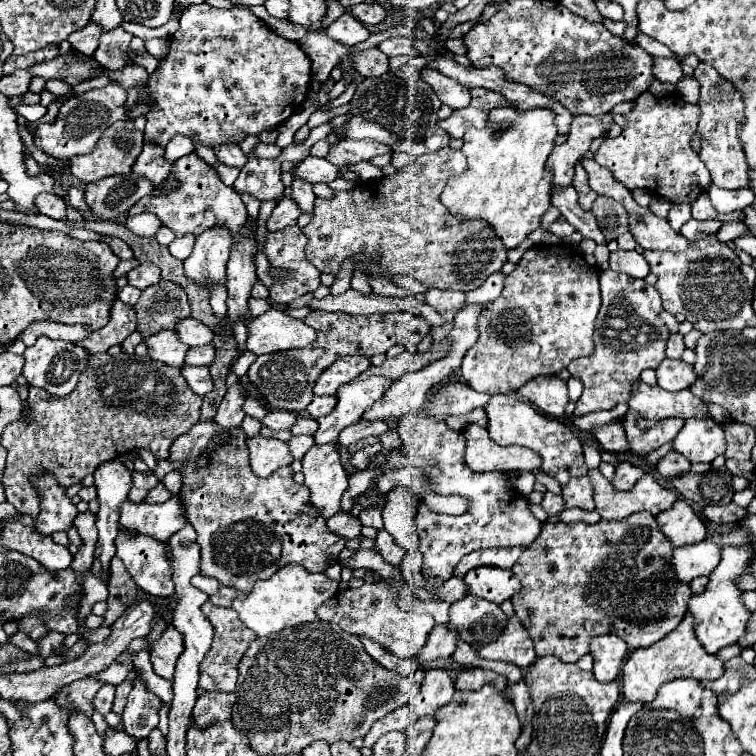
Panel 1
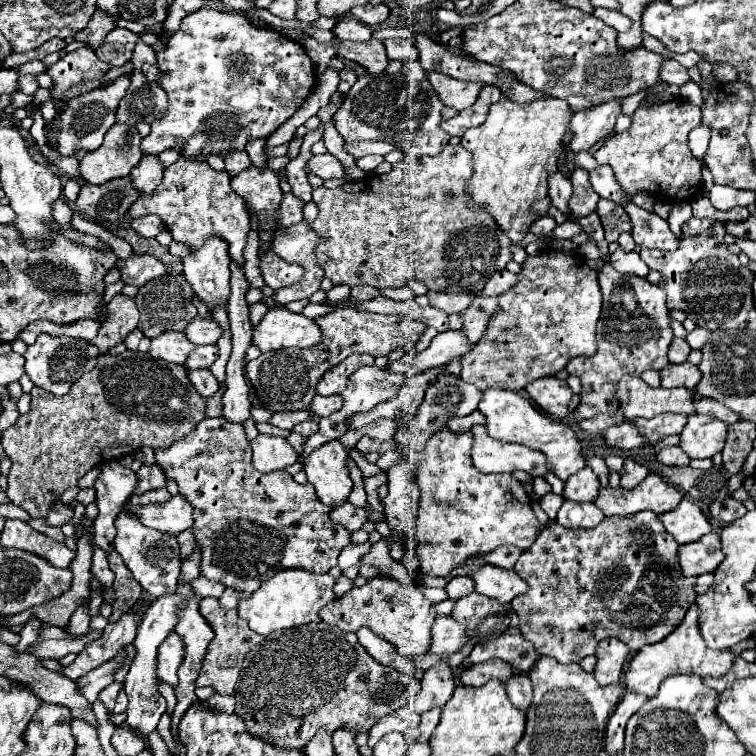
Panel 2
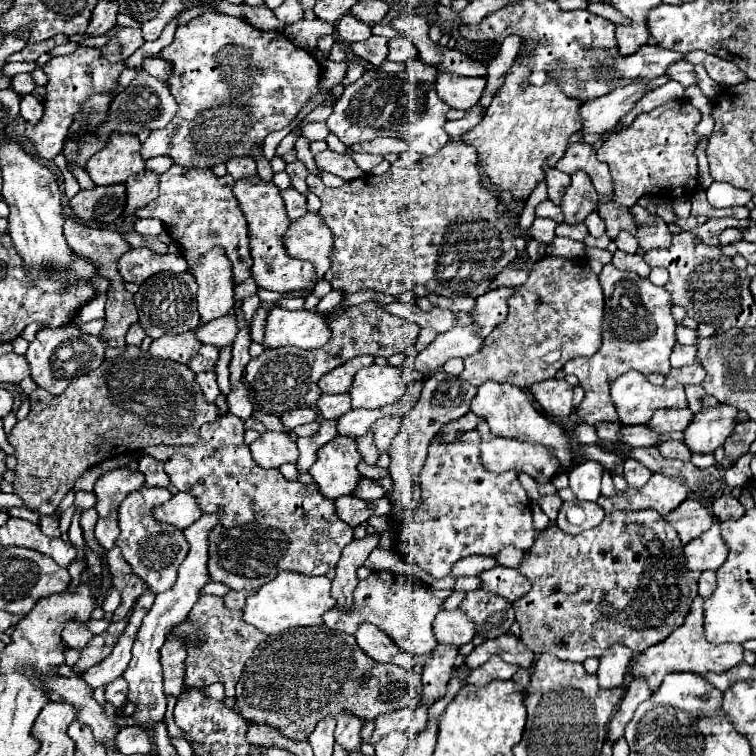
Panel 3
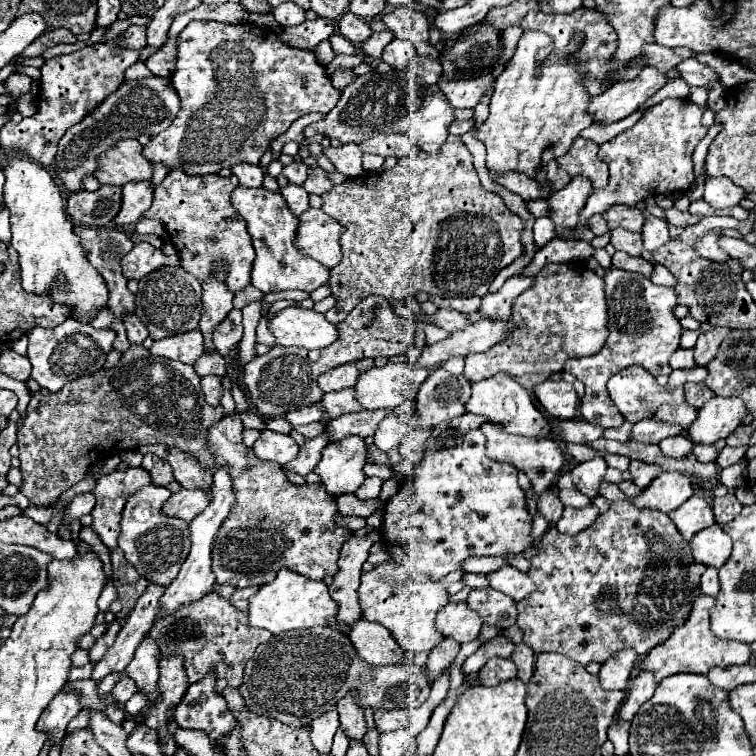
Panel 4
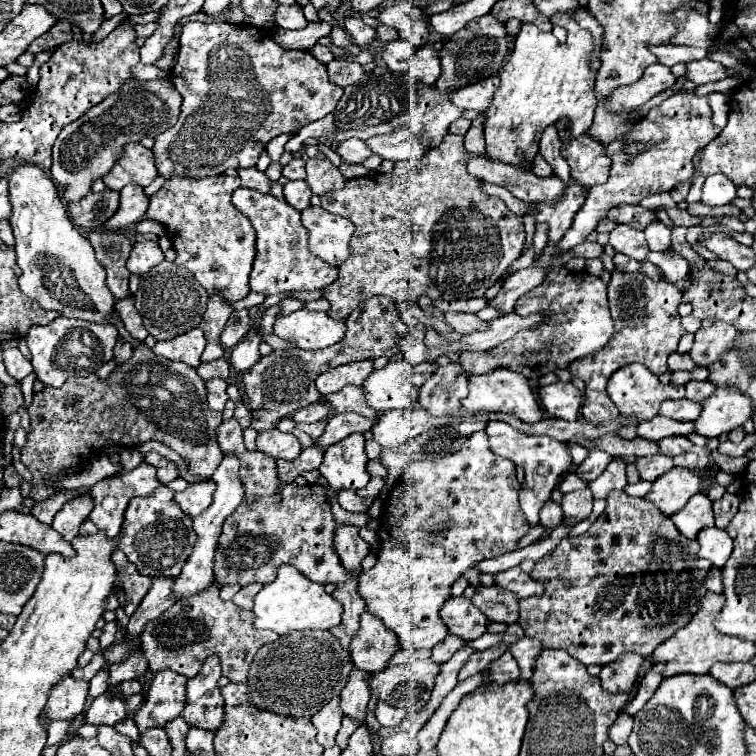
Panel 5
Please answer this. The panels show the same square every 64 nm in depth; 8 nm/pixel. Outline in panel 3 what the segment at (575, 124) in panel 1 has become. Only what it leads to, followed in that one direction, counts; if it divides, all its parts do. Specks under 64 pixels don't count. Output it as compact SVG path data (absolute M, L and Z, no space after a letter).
M638 78L628 86L612 90L606 96L584 102L584 110L580 110L580 114L584 114L582 140L594 144L598 140L598 134L614 128L646 92L650 92L650 82Z

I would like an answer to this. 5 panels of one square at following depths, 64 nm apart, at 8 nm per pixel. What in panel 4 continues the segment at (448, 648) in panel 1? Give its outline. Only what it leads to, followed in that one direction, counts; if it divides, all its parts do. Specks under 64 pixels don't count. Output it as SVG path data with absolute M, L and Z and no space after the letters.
M448 602L436 616L436 626L440 628L440 632L458 640L460 644L476 640L482 624L484 620L466 602Z

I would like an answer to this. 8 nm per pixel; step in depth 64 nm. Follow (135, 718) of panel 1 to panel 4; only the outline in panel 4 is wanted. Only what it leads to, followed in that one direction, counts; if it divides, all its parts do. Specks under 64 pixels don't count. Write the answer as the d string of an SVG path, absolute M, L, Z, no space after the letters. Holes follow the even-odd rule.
M218 466L218 470L214 472L214 484L212 484L212 502L210 506L198 514L192 522L190 522L190 532L192 532L192 550L188 554L188 558L184 560L182 568L180 568L180 574L178 578L166 588L164 596L162 596L162 606L164 606L164 612L160 616L168 616L172 614L178 606L182 604L188 604L188 602L194 602L198 598L202 598L206 592L212 592L214 588L214 576L212 576L212 548L214 548L214 540L216 540L216 534L222 526L222 522L226 520L226 516L230 514L234 502L236 502L236 492L234 492L234 486L232 486L232 476L230 476L230 468L228 466ZM150 636L144 638L140 648L136 650L136 656L132 664L128 664L126 674L136 682L138 690L148 696L148 700L156 700L156 680L158 680L158 648L150 640Z

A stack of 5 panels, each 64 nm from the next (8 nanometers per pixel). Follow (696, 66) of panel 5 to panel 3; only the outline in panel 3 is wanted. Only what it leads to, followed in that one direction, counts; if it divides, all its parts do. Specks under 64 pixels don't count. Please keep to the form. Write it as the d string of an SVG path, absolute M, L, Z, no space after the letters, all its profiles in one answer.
M680 60L676 64L672 64L672 68L668 68L666 72L672 80L678 80L682 86L694 86L698 84L698 76L694 72L694 64L688 60Z

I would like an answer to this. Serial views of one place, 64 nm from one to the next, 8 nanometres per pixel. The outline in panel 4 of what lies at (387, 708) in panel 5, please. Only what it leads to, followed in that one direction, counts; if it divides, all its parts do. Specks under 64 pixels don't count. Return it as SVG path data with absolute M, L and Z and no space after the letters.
M400 708L400 710L376 710L374 712L374 720L380 732L390 732L390 730L398 730L402 726L408 724L410 718L410 710L408 708Z

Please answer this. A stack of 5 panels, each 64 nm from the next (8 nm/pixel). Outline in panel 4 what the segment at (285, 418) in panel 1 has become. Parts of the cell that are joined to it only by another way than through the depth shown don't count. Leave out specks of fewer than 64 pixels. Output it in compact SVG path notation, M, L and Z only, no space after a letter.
M314 404L314 406L306 406L306 408L300 408L300 410L294 410L294 412L286 414L286 418L288 418L288 422L290 422L292 426L318 422L318 420L322 420L322 416L324 416L324 410L322 410L318 404Z

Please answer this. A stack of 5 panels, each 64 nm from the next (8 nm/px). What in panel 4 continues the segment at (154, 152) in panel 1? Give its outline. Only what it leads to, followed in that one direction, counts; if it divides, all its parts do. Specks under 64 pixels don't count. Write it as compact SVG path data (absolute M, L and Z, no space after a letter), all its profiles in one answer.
M126 184L122 188L122 208L114 218L116 226L124 226L124 224L136 224L142 214L146 212L146 208L152 204L152 186L148 184Z

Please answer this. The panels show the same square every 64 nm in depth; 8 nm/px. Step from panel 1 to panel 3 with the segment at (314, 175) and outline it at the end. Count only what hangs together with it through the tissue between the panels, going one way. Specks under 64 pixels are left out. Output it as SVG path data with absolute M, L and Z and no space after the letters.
M348 148L344 154L338 154L334 150L324 150L320 154L316 154L316 166L320 170L326 170L330 174L342 176L344 180L352 180L352 178L360 178L362 170L358 168L358 164L354 162L354 152Z

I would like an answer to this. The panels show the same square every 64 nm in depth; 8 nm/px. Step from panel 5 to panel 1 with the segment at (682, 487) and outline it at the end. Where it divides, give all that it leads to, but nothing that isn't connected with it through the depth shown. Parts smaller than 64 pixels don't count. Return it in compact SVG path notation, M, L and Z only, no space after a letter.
M588 470L588 476L592 476L594 484L596 510L604 520L626 518L642 510L648 510L656 516L658 512L672 508L672 504L678 500L678 494L670 488L664 488L650 472L644 474L628 492L620 492L608 484L600 470Z

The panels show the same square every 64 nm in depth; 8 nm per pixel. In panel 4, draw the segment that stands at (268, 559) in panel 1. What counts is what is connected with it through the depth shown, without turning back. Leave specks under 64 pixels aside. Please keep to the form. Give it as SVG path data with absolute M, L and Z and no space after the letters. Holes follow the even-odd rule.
M236 414L224 416L218 424L212 426L210 444L212 452L216 452L216 466L228 464L230 474L236 488L236 504L230 516L224 520L214 550L212 550L212 572L216 574L216 584L232 584L236 588L246 586L264 586L276 578L276 572L286 566L294 572L310 578L310 580L324 580L326 576L336 576L338 572L338 552L342 548L344 536L350 530L336 526L334 516L338 512L334 496L328 496L322 482L318 484L292 484L280 464L272 464L270 460L260 460L250 448L242 442L242 422ZM146 444L138 448L142 454L156 454L166 460L174 470L174 480L180 482L184 488L212 488L212 472L204 472L198 466L194 456L180 452L176 448L168 448L164 444Z

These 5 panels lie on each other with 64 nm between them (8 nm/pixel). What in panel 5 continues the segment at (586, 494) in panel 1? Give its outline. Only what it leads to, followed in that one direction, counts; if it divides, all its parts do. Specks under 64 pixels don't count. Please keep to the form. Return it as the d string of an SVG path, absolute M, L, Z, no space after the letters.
M594 448L594 450L590 450L588 458L576 468L576 474L580 474L580 478L584 478L584 480L594 480L594 478L598 478L606 470L606 466L610 462L612 462L610 454Z

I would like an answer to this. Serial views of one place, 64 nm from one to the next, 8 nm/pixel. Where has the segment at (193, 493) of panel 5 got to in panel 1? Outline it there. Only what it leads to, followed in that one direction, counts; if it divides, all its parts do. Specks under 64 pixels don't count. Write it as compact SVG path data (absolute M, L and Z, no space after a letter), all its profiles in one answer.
M172 496L162 504L136 504L132 500L126 500L120 508L120 524L122 528L144 532L148 536L156 536L156 540L166 542L168 536L176 534L188 524L188 516L178 496Z

